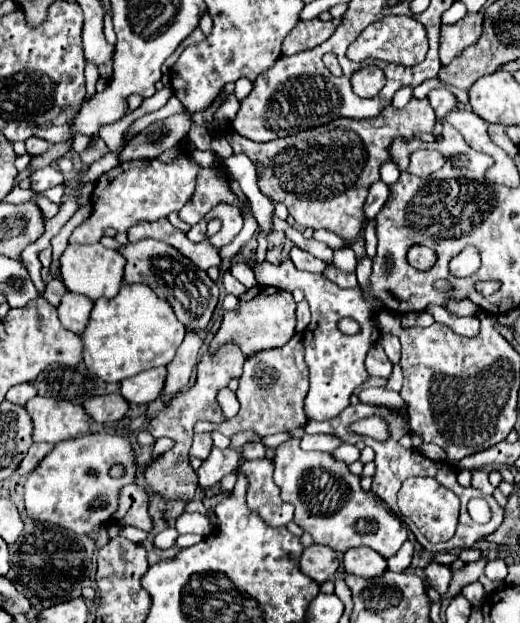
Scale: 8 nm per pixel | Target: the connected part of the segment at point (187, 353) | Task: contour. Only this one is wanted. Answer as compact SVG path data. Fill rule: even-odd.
M187 328L183 344L179 346L173 362L167 366L169 374L167 374L167 382L165 382L165 388L163 388L165 394L173 396L187 386L187 382L193 374L193 368L197 366L201 346L203 346L203 338L199 336L199 332Z

